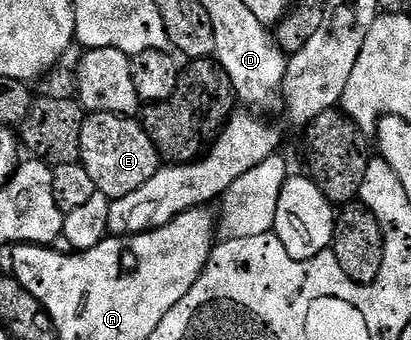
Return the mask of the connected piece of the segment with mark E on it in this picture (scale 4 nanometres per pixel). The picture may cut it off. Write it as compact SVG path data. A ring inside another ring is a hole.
M100 111L90 112L84 118L79 155L81 164L93 180L96 192L110 200L119 200L141 189L161 166L161 156L155 142L136 118Z

